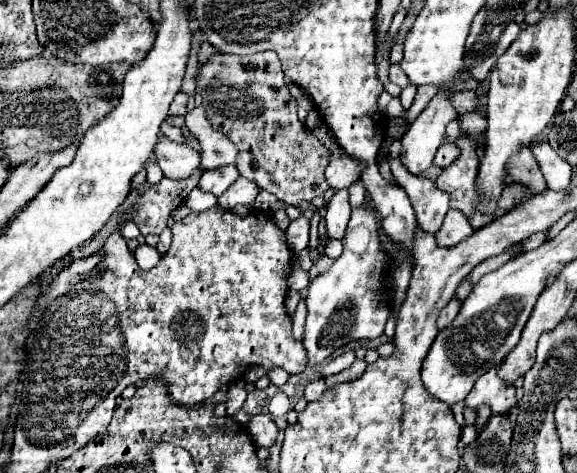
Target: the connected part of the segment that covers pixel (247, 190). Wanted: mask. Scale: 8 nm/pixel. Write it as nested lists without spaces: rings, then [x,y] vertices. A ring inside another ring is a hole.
[[[238,177],[230,187],[228,191],[224,191],[220,197],[218,197],[218,205],[220,207],[226,207],[226,209],[232,209],[234,205],[254,205],[256,197],[258,197],[260,189],[256,189],[256,183],[244,179],[244,177]]]

